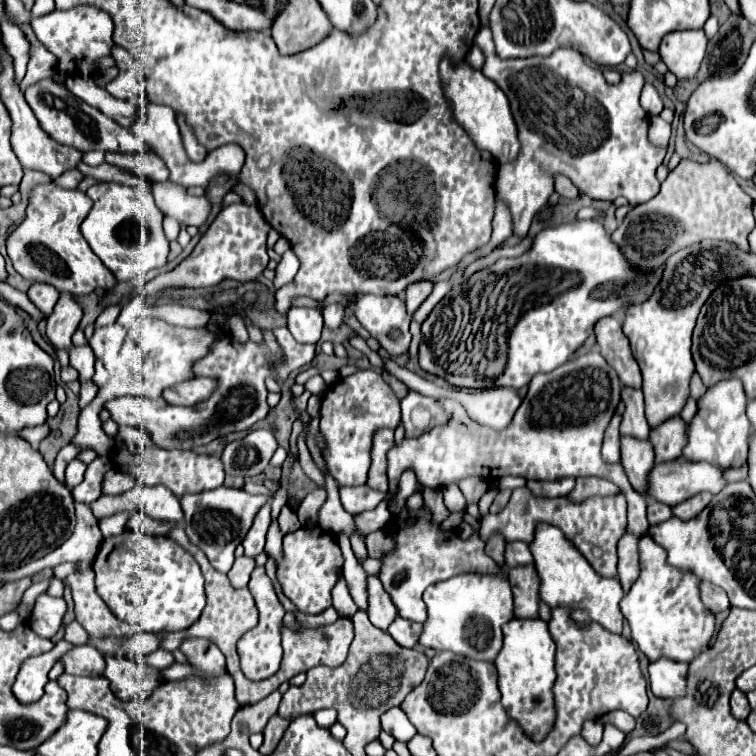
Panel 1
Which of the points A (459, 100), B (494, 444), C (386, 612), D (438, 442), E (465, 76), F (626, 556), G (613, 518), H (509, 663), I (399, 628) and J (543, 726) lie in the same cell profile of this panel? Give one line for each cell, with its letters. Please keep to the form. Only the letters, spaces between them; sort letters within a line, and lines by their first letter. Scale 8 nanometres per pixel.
A E
B D
C
F
G
H J
I

